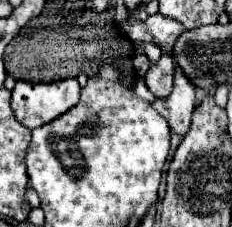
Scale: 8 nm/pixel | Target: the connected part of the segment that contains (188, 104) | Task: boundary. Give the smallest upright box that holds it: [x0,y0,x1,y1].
[152,65,194,137]

